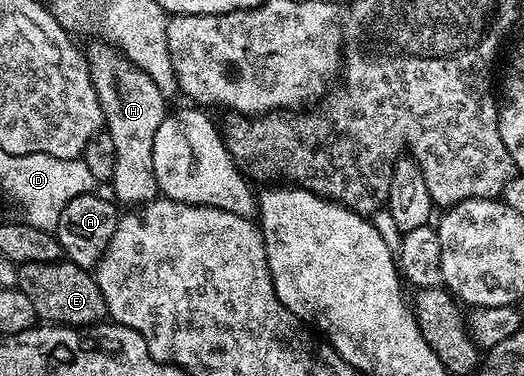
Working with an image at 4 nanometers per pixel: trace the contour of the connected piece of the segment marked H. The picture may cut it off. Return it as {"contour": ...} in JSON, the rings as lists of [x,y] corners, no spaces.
{"contour":[[[98,43],[85,55],[92,86],[99,96],[103,124],[115,145],[115,176],[111,189],[121,201],[142,206],[154,201],[160,193],[155,180],[154,140],[167,113],[164,91],[116,47]]]}

